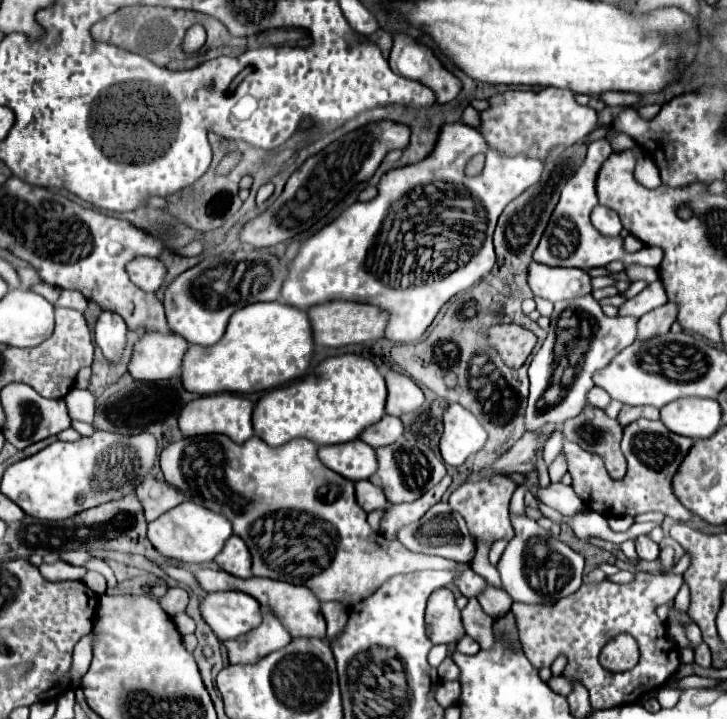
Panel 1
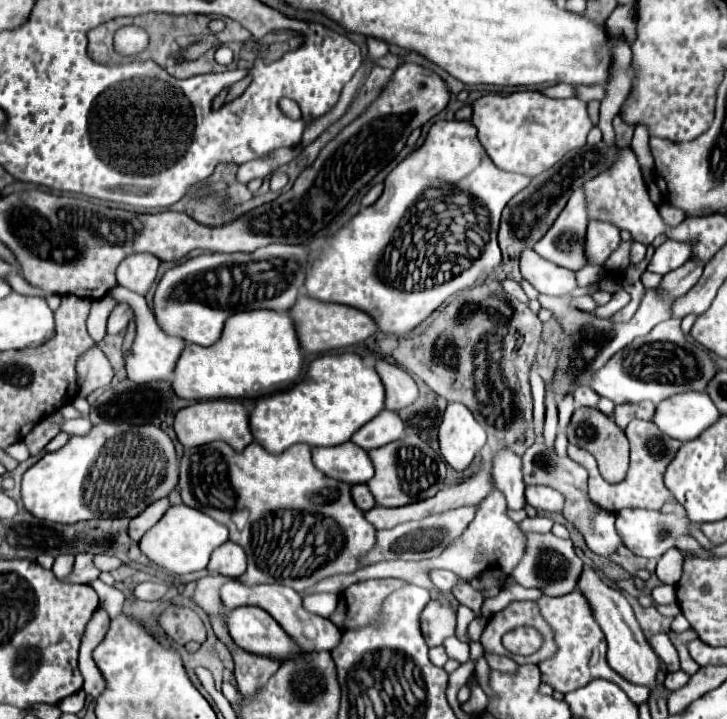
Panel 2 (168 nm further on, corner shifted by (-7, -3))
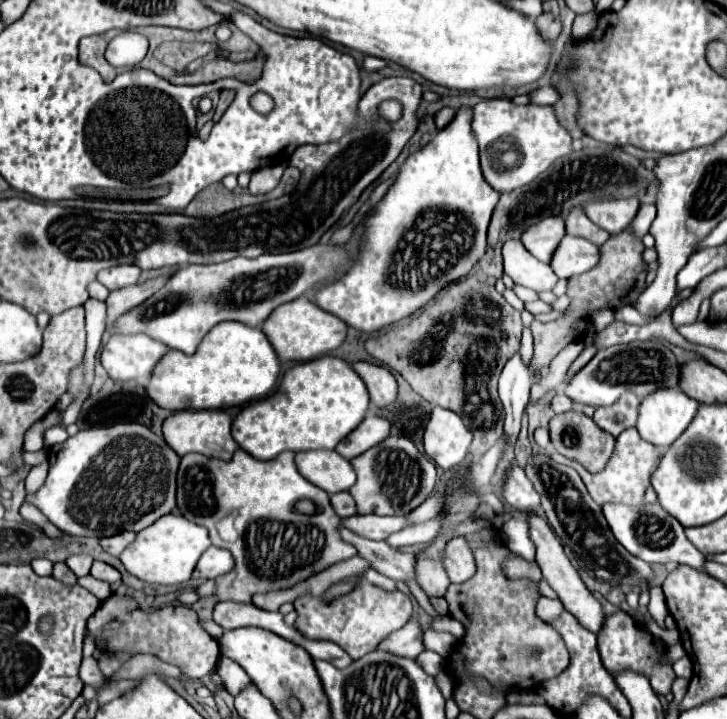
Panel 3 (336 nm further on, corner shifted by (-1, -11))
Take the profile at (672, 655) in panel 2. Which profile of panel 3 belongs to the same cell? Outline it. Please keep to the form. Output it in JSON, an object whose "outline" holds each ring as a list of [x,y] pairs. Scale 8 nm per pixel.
{"outline":[[[688,655],[680,657],[676,663],[674,663],[674,671],[678,677],[684,677],[684,679],[690,679],[692,677],[692,661],[688,659]]]}

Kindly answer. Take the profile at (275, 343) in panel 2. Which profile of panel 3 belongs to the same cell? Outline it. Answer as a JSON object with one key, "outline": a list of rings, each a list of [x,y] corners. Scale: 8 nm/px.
{"outline":[[[218,323],[206,339],[198,345],[194,355],[170,349],[160,363],[156,363],[146,395],[162,409],[228,409],[242,403],[266,397],[274,391],[280,373],[280,361],[258,327],[244,327],[244,323]]]}

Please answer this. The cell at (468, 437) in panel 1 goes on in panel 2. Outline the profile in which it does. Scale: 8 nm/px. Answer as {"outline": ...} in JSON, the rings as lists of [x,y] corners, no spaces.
{"outline":[[[448,403],[438,427],[440,453],[454,471],[464,471],[486,443],[486,431],[462,403]]]}

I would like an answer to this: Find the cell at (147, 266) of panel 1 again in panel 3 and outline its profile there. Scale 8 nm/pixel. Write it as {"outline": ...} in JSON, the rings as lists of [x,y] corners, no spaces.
{"outline":[[[116,265],[112,269],[104,269],[96,275],[96,281],[100,281],[106,289],[122,289],[128,285],[136,285],[140,277],[140,267],[136,265]]]}

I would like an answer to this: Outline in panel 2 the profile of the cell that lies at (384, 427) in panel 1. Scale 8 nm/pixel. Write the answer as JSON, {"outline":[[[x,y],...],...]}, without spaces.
{"outline":[[[382,411],[382,415],[378,415],[378,419],[372,419],[366,427],[362,427],[362,431],[358,431],[358,435],[354,435],[354,443],[366,451],[370,449],[378,449],[384,447],[392,441],[398,441],[404,435],[404,423],[398,417],[398,413],[392,411]]]}

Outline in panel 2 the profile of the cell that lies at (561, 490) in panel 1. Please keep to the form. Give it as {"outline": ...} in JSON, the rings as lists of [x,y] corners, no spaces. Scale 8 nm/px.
{"outline":[[[526,487],[526,501],[534,509],[558,511],[564,509],[564,495],[552,487]]]}

